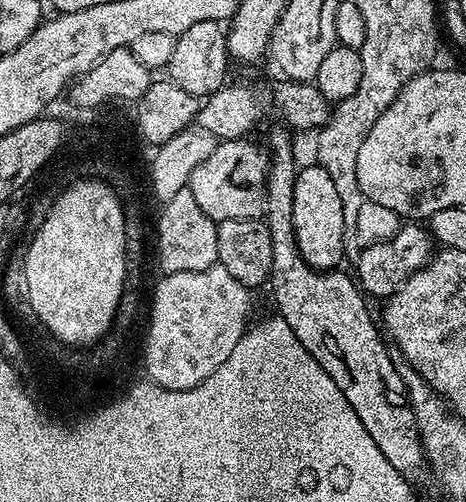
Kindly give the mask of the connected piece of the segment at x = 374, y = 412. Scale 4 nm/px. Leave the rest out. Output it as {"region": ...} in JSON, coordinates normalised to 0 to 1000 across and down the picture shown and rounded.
{"region":[[[607,265],[586,267],[582,305],[577,297],[573,390],[564,394],[564,424],[586,492],[586,532],[582,534],[577,578],[582,576],[584,588],[590,590],[590,608],[599,614],[592,616],[597,629],[607,631],[612,643],[620,643],[629,667],[637,667],[637,675],[646,675],[646,691],[655,691],[655,699],[663,699],[663,707],[672,707],[672,715],[680,715],[680,723],[689,723],[689,731],[697,731],[697,747],[706,747],[706,755],[715,755],[715,763],[723,763],[732,787],[740,787],[740,795],[749,795],[749,811],[758,811],[758,819],[766,819],[766,835],[775,835],[775,845],[783,851],[783,859],[792,859],[800,882],[809,882],[818,906],[826,906],[826,914],[835,914],[835,922],[843,922],[848,936],[871,958],[884,962],[908,958],[921,950],[921,928],[916,910],[908,902],[908,884],[899,873],[895,835],[886,827],[882,797],[873,791],[873,773],[856,745],[850,713],[843,709],[807,633],[805,639],[796,633],[796,616],[788,610],[790,594],[751,542],[687,540],[663,524],[655,524],[655,516],[642,504],[629,460],[629,373],[633,371],[635,343],[637,327],[633,329],[633,305],[624,299],[622,277]]]}

